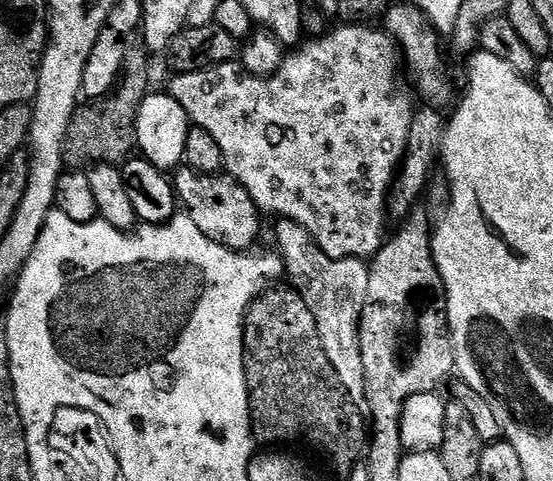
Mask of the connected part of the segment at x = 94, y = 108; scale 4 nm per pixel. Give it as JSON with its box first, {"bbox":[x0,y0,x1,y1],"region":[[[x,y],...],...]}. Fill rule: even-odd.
{"bbox":[65,47,150,170],"region":[[[130,47],[125,56],[125,66],[119,77],[120,83],[107,96],[78,107],[71,118],[71,126],[65,139],[65,162],[70,169],[88,170],[94,164],[122,165],[134,155],[137,143],[137,115],[141,103],[150,91],[149,60],[146,49]]]}

